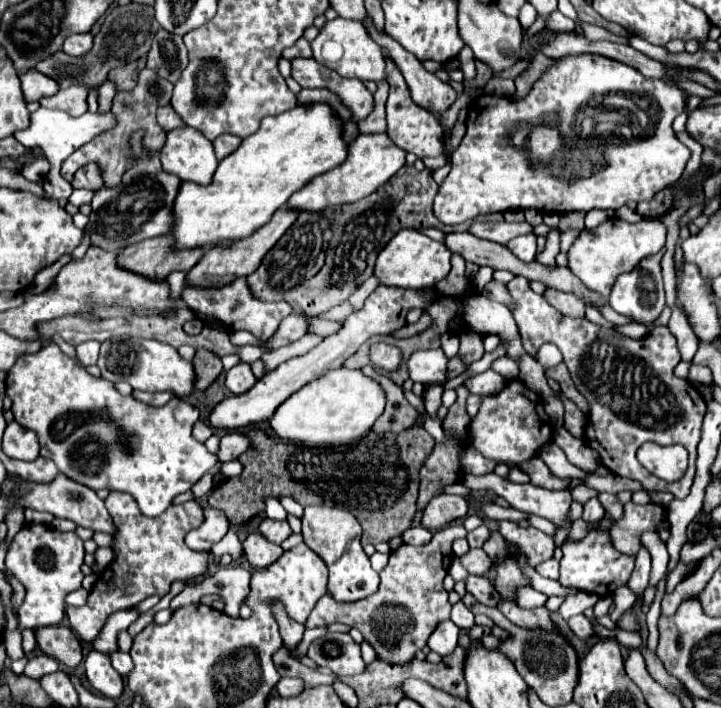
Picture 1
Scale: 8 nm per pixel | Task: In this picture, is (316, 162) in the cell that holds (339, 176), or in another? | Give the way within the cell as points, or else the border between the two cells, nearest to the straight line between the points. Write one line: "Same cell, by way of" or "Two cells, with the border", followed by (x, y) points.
Two cells, with the border (303, 187), (314, 177), (322, 175), (322, 173), (326, 173), (326, 171), (330, 171), (330, 169), (338, 167), (340, 163), (345, 162), (349, 150)

